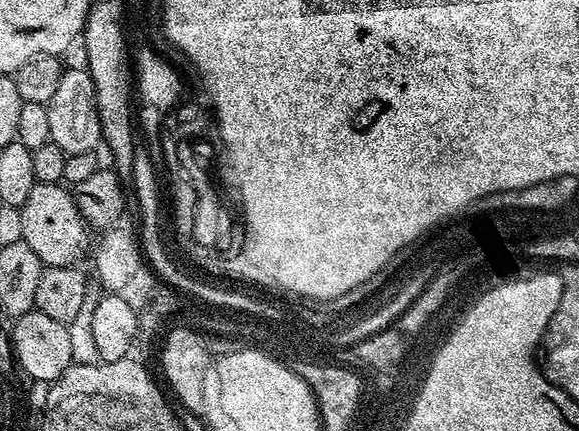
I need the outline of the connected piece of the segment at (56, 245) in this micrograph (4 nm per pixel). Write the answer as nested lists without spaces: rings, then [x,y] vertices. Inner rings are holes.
[[[37,183],[20,208],[22,237],[20,242],[31,245],[35,257],[45,267],[71,267],[80,264],[89,247],[91,228],[79,213],[73,192],[61,183]]]

